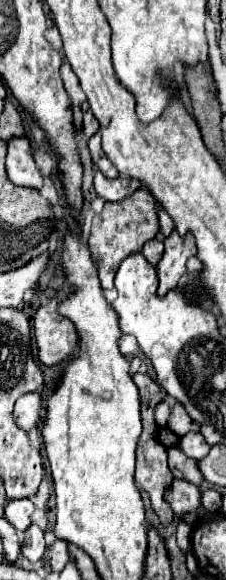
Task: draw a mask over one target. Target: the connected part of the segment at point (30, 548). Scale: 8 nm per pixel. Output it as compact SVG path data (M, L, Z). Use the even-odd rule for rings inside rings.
M31 525L31 527L25 531L25 535L23 535L23 547L21 547L23 555L25 555L31 563L37 563L37 561L43 557L45 547L47 547L47 545L45 545L45 533L43 533L43 529L37 527L37 525Z

